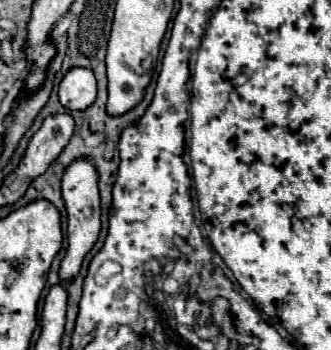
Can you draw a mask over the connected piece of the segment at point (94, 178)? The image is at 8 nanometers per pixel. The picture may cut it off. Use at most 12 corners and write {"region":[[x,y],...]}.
{"region":[[88,158],[62,174],[72,280],[100,234],[98,170]]}

